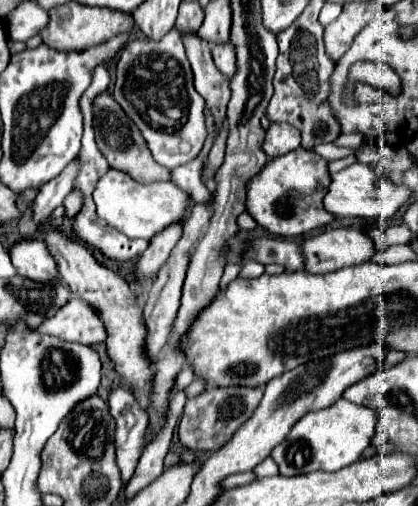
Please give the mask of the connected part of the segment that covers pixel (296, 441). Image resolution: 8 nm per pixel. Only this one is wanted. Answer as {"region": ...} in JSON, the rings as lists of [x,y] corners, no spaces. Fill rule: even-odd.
{"region":[[[338,399],[334,405],[306,413],[290,429],[288,437],[276,445],[270,457],[278,463],[280,475],[302,475],[308,471],[338,471],[348,463],[360,459],[362,451],[370,445],[376,427],[376,415],[370,407],[354,405]]]}

